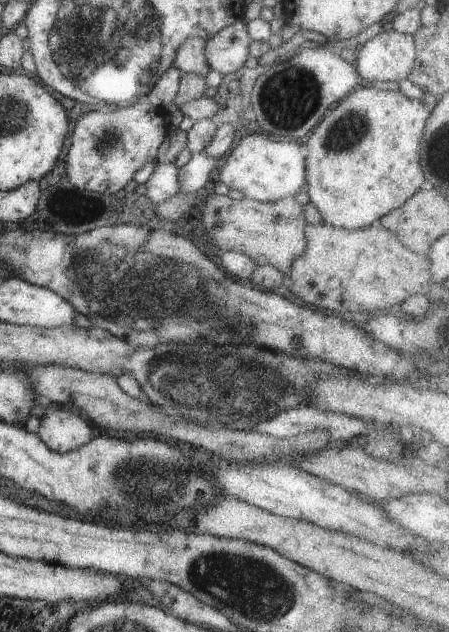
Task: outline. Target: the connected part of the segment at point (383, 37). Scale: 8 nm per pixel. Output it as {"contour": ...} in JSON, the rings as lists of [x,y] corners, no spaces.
{"contour":[[[390,28],[358,47],[354,65],[370,82],[401,83],[412,70],[416,55],[413,35]]]}

